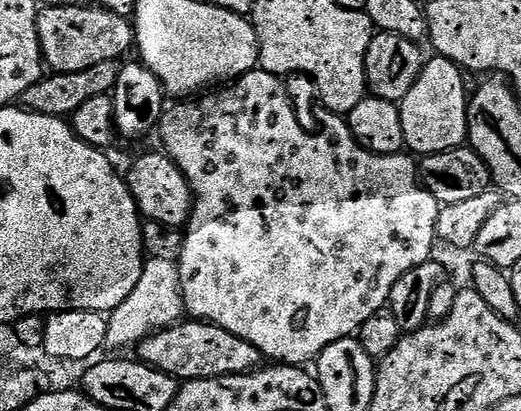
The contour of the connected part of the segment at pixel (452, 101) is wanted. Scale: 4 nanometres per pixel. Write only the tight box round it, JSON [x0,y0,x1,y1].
[399,57,469,157]

